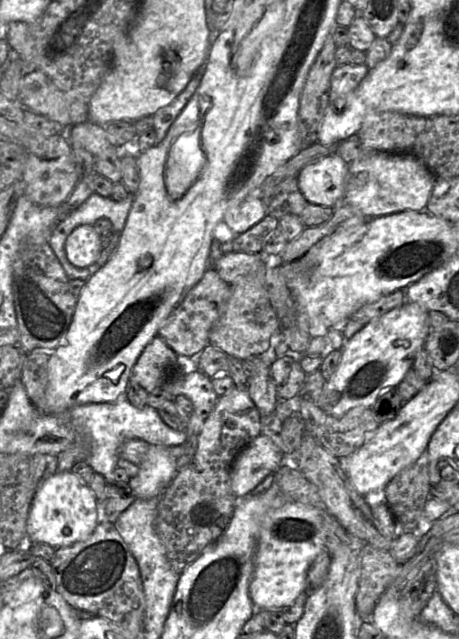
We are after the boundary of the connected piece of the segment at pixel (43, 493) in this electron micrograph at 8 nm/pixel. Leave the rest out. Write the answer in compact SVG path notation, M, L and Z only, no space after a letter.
M57 471L36 490L26 523L24 543L46 543L54 548L87 539L99 520L99 501L79 476L70 471Z

